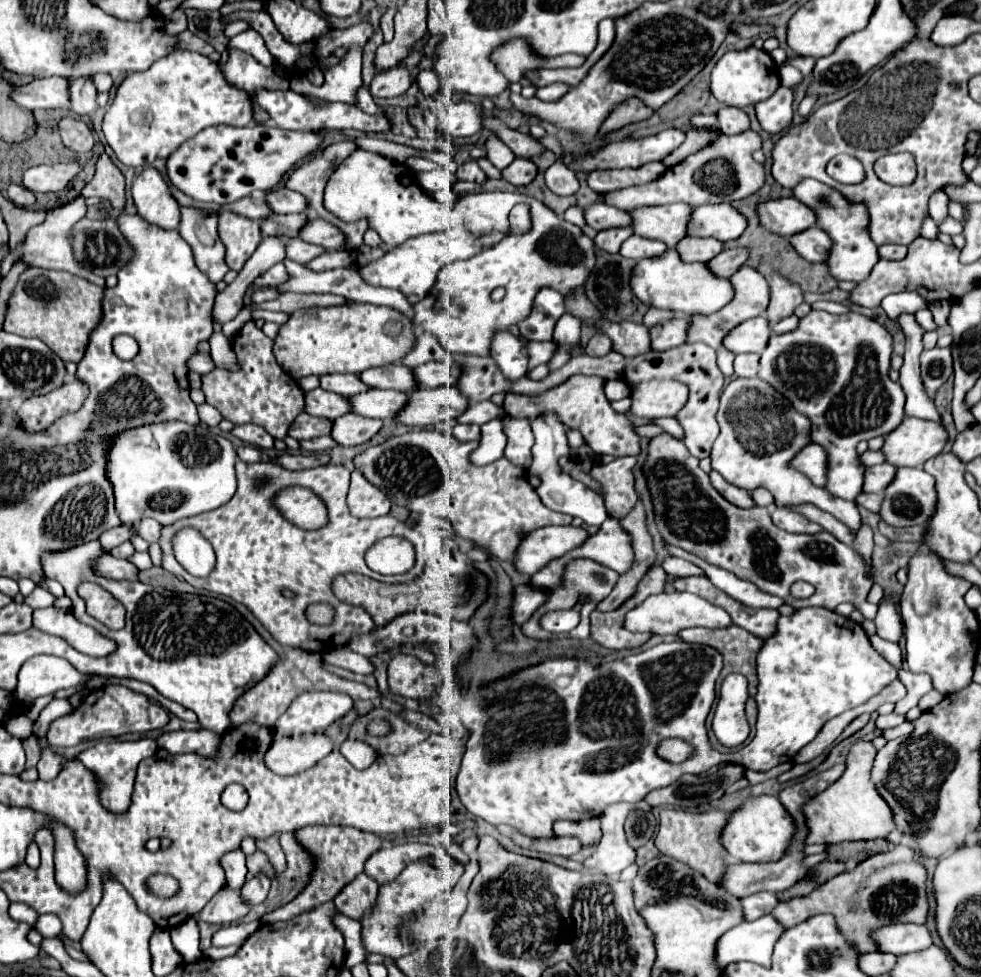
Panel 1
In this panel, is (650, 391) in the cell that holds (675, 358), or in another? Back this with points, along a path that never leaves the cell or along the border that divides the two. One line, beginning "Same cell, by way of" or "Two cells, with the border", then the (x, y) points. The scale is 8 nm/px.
Two cells, with the border (632, 389), (639, 384), (650, 382), (654, 379), (664, 381), (676, 380), (688, 388)

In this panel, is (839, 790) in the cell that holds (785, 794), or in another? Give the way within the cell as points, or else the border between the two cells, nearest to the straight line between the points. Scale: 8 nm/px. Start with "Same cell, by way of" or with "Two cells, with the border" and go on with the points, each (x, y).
Two cells, with the border (804, 817), (802, 807), (806, 804), (806, 801), (813, 799), (813, 796), (820, 794), (831, 786), (835, 780), (838, 780), (844, 772), (845, 763)

